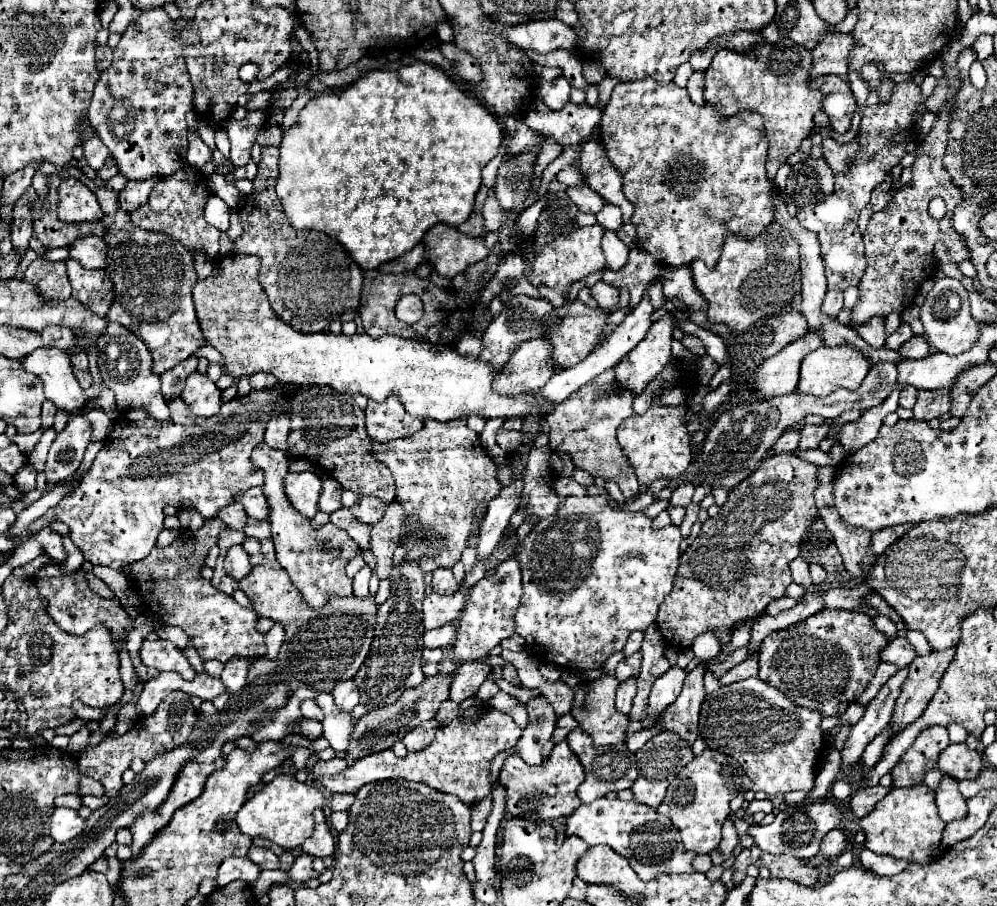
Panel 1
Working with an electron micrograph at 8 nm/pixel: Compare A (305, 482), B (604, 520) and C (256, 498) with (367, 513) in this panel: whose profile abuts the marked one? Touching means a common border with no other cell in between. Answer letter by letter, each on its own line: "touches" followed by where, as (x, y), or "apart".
A: apart
B: apart
C: apart

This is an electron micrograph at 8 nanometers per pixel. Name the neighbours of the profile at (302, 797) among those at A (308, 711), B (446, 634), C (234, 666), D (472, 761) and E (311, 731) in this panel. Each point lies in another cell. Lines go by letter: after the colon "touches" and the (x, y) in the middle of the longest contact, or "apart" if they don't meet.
A: apart
B: apart
C: apart
D: touches (319, 786)
E: apart

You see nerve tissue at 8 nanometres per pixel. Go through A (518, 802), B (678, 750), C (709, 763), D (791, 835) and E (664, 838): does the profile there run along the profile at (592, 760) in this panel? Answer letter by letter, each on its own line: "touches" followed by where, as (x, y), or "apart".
A: touches (582, 768)
B: touches (637, 770)
C: apart
D: apart
E: touches (593, 800)

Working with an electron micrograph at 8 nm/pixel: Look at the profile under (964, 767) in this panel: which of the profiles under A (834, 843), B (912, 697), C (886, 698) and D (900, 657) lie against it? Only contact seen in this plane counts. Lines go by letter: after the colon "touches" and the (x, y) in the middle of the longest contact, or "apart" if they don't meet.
A: apart
B: apart
C: apart
D: apart

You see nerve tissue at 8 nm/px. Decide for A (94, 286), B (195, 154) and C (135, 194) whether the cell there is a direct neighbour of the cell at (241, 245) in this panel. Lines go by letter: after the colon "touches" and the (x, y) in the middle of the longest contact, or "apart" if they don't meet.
A: apart
B: apart
C: apart

